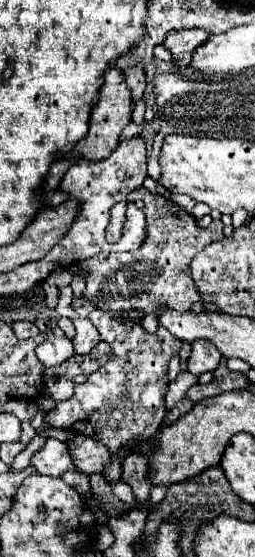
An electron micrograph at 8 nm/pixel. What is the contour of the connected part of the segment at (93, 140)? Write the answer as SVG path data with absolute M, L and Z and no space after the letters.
M109 69L105 73L105 83L101 85L99 99L91 109L91 119L89 119L89 133L85 139L81 139L71 153L63 155L65 159L91 159L91 161L101 161L107 159L109 153L115 151L119 143L119 133L121 129L131 121L131 93L125 83L125 75L119 69Z

